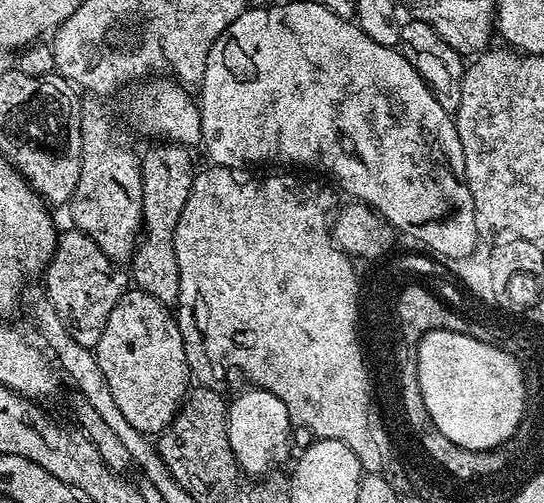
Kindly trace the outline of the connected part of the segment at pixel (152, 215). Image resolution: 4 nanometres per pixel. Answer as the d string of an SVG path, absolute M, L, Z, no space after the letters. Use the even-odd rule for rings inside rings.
M162 141L157 145L159 147L152 148L140 159L142 233L128 271L137 290L148 293L148 297L156 297L156 301L160 301L165 307L173 308L180 297L180 269L176 265L174 230L180 221L180 213L184 213L184 201L188 201L196 166L190 160L190 155L186 152L189 150L185 146L169 141Z

